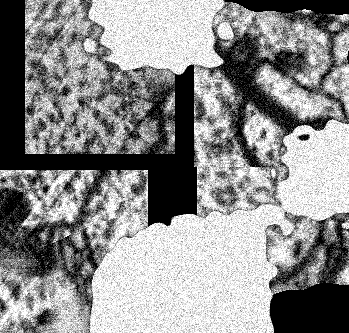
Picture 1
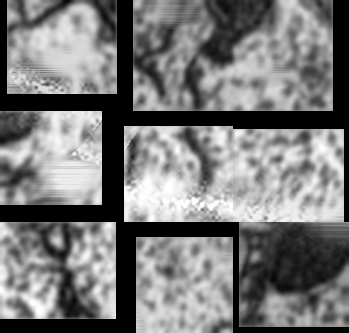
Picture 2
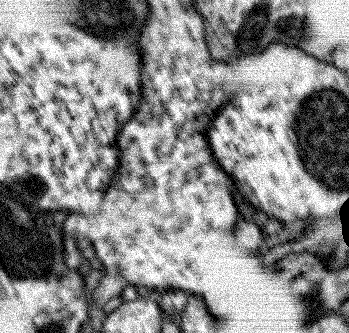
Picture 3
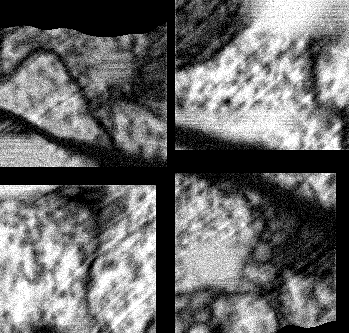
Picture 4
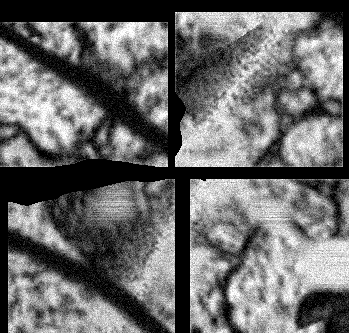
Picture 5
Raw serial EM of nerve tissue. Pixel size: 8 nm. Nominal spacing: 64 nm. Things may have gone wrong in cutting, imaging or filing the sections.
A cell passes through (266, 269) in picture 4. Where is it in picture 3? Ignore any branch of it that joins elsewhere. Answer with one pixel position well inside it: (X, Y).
(111, 286)

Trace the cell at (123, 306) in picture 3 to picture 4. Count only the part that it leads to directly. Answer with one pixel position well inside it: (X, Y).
(249, 317)

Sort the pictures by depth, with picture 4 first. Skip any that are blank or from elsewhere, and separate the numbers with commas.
4, 5, 2, 1, 3

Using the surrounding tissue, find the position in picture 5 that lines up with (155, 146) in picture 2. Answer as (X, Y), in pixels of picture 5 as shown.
(202, 301)

